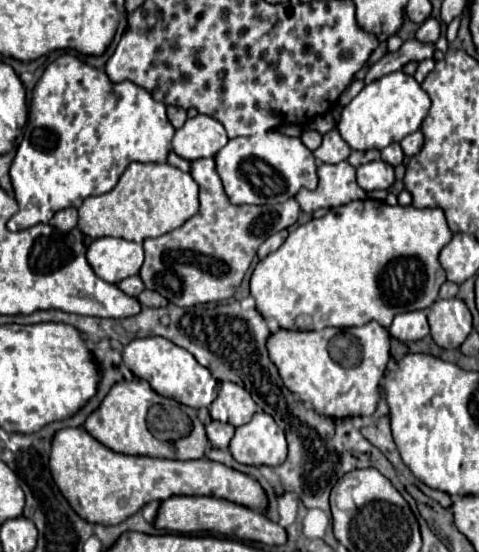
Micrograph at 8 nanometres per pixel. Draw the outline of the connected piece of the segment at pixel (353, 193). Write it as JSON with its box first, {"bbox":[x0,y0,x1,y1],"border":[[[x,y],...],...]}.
{"bbox":[296,161,366,213],"border":[[[348,161],[336,165],[320,165],[318,177],[320,183],[314,191],[302,189],[296,195],[296,201],[306,213],[312,213],[316,209],[340,207],[356,199],[366,199],[366,191],[362,191],[356,183],[356,169]]]}

